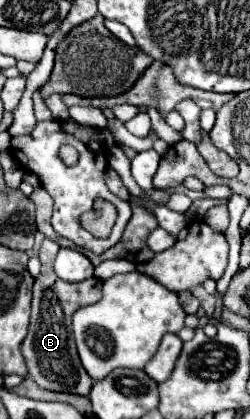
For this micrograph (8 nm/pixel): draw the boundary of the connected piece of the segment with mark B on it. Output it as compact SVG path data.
M48 238L40 246L42 272L34 280L34 288L32 288L32 318L30 318L28 334L22 342L22 356L24 356L26 368L28 368L28 376L40 388L88 396L88 392L92 388L92 378L80 364L76 344L72 340L72 314L78 308L100 300L102 282L96 278L88 278L88 280L76 282L76 284L60 280L52 268L58 250L60 250L60 246Z

